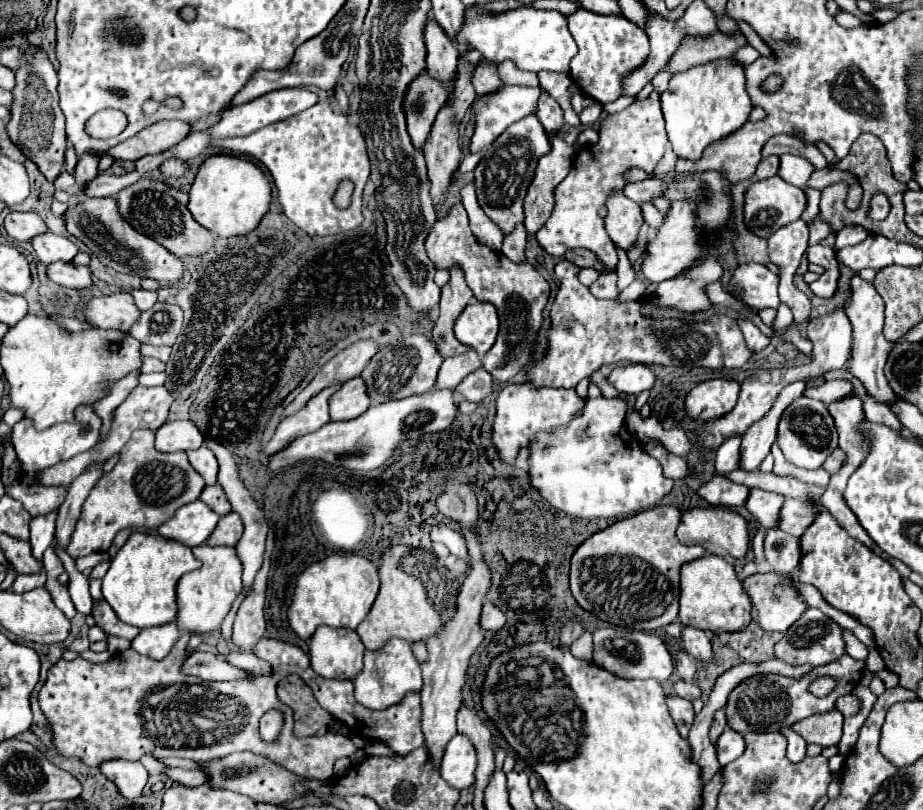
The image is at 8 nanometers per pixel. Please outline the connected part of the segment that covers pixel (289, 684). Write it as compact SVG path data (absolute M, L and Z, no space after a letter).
M288 675L278 683L278 699L294 711L296 737L316 735L318 729L324 729L332 721L332 715L320 709L310 687L296 675Z

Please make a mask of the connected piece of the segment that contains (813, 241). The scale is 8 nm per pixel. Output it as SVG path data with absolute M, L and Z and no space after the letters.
M818 217L814 219L814 223L810 225L810 241L808 241L808 245L818 245L822 239L826 239L828 235L832 233L832 229L824 223L824 221L820 221Z

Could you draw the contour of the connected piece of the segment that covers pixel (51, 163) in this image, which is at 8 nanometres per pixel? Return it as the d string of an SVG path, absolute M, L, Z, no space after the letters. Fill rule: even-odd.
M26 43L22 45L22 57L18 63L16 85L12 89L12 105L10 105L10 121L6 123L6 133L12 143L16 143L22 153L34 161L40 173L54 181L64 167L66 153L66 133L64 133L64 115L58 107L58 77L48 61L42 47Z

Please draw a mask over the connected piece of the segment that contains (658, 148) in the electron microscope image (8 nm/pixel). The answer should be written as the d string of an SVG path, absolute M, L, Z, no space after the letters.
M652 91L646 99L634 101L624 111L608 115L602 121L598 143L580 147L574 167L554 191L552 217L538 233L542 249L546 253L566 253L572 247L586 247L592 249L608 269L614 269L618 261L616 249L610 237L604 233L604 221L598 215L598 209L606 203L606 197L614 187L622 189L626 185L622 173L628 167L640 167L652 173L656 163L662 159L666 145L668 133L664 129L660 97L656 91Z

